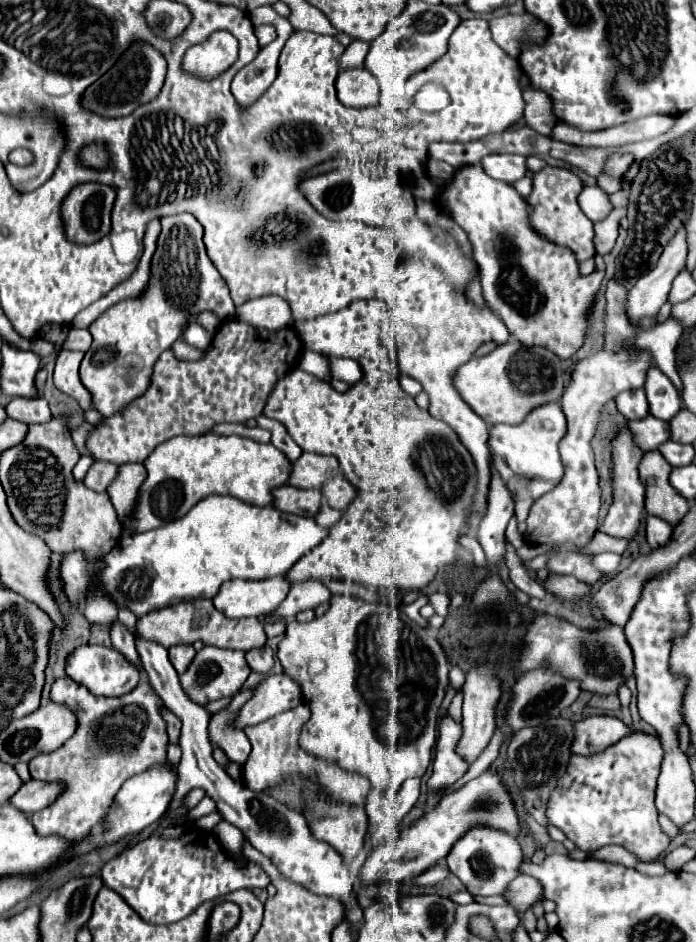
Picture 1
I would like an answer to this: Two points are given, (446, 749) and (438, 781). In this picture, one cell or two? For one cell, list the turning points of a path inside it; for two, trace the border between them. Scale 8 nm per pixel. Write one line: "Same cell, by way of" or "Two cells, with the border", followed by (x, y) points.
Same cell, by way of (442, 765)

